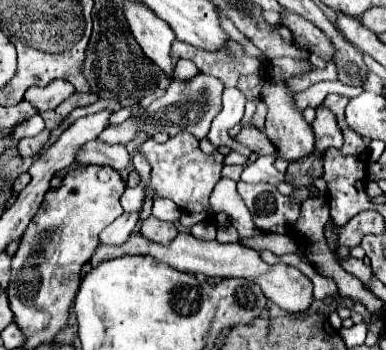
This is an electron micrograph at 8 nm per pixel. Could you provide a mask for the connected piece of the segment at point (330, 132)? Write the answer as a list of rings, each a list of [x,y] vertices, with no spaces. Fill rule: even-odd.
[[[322,106],[316,108],[316,118],[312,122],[312,130],[316,136],[316,150],[326,152],[328,148],[342,148],[342,134],[336,124],[336,118],[330,110]]]

